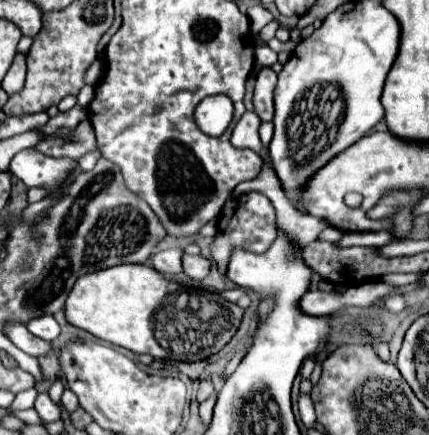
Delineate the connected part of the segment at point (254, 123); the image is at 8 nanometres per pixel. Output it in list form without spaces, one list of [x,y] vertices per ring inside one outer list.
[[[245,112],[233,130],[231,144],[237,148],[251,148],[259,154],[263,150],[263,144],[259,140],[259,132],[257,132],[259,126],[261,126],[259,116],[255,112]]]

